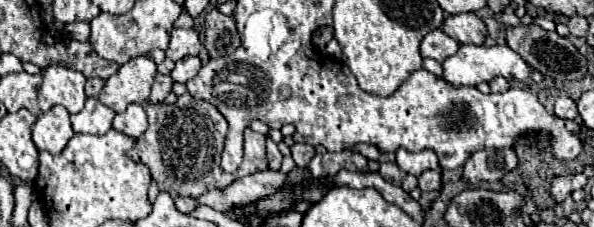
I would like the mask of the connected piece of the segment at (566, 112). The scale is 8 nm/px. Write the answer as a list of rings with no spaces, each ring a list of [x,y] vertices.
[[[560,94],[558,100],[556,100],[556,116],[558,118],[568,118],[568,120],[576,120],[578,118],[578,108],[576,108],[576,102],[572,98],[568,98],[566,94]]]

